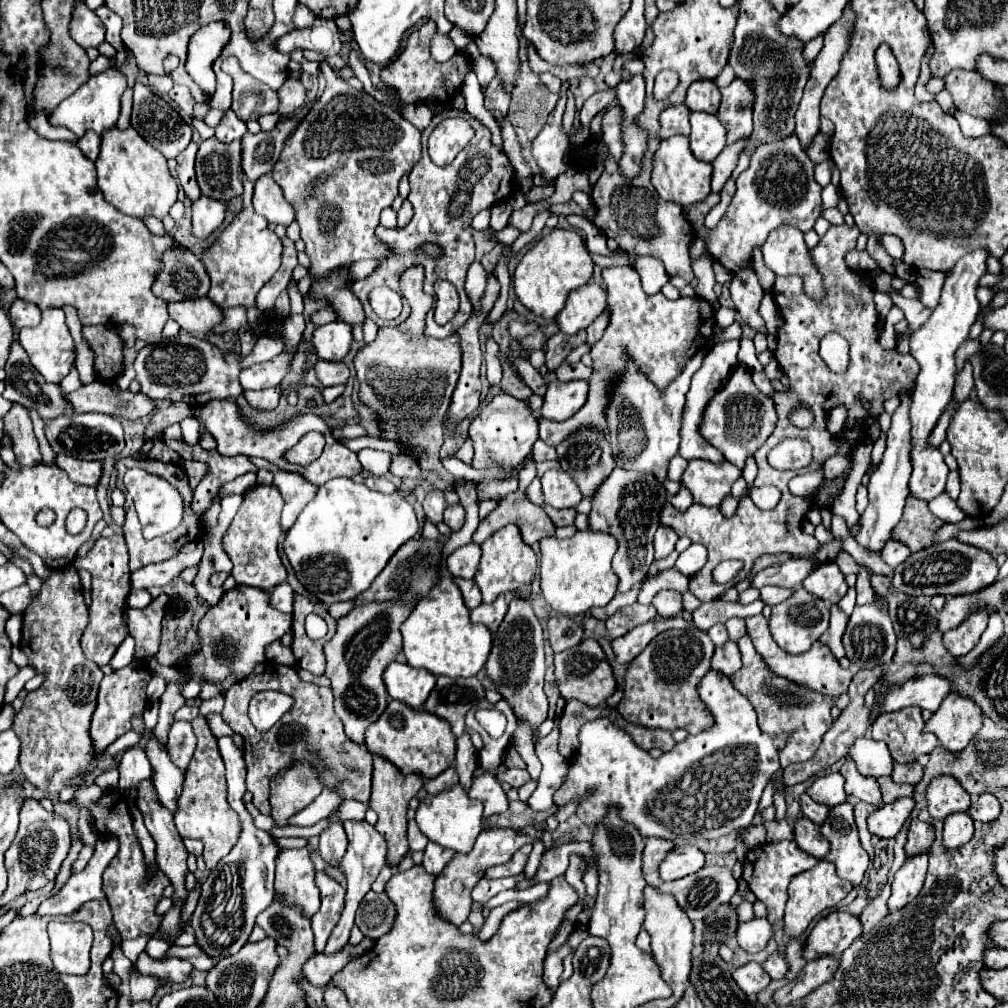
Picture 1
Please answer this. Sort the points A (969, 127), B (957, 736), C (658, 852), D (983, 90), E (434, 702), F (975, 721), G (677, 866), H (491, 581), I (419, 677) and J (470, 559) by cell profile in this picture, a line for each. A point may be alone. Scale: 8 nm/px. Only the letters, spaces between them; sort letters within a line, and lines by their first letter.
A
B F
C
D
E
G
H
I
J

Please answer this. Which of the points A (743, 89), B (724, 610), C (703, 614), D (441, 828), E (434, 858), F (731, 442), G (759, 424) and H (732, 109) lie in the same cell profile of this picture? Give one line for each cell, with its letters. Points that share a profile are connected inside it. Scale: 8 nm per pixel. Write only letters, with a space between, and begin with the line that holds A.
A H
B C
D
E
F G

